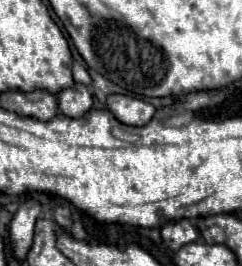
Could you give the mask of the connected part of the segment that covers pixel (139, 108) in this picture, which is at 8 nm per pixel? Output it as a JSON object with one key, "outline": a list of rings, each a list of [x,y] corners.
{"outline":[[[123,94],[107,96],[107,106],[115,114],[115,118],[119,118],[119,122],[129,124],[129,126],[143,126],[155,114],[153,104],[133,98],[133,96],[123,96]]]}

